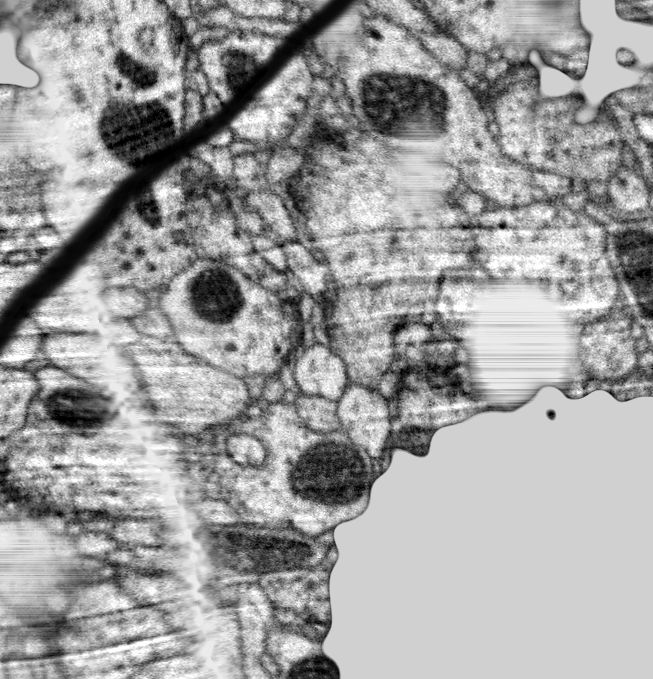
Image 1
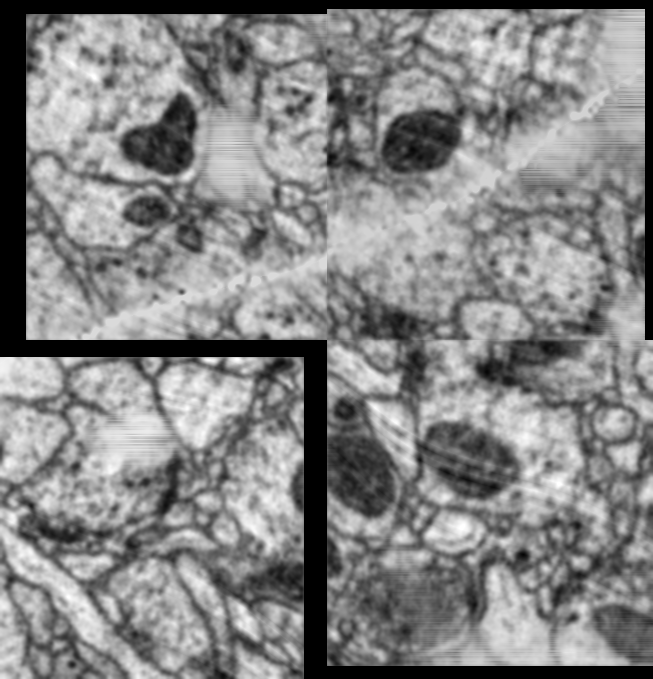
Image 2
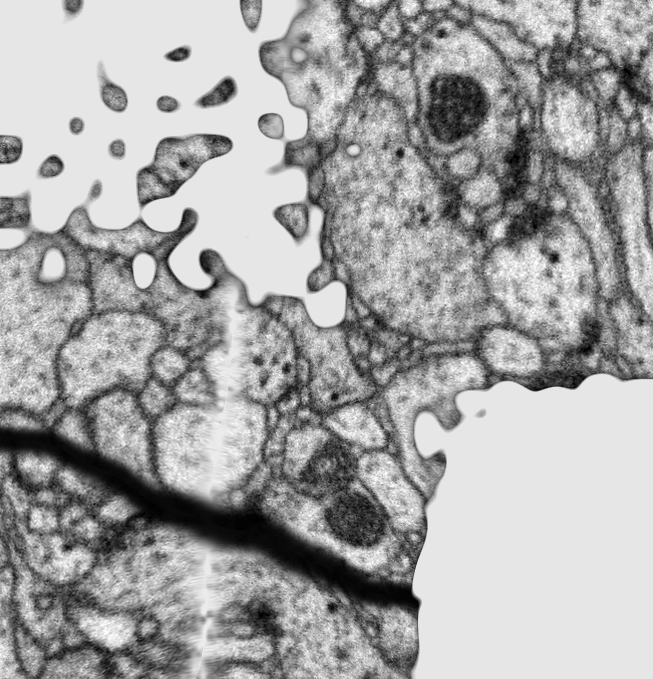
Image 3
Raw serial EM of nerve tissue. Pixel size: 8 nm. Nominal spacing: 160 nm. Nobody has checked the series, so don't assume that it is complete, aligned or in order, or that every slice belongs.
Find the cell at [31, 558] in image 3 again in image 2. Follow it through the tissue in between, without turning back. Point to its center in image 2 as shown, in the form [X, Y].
[86, 567]

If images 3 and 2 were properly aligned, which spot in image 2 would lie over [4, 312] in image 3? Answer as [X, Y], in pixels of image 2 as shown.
[30, 315]

